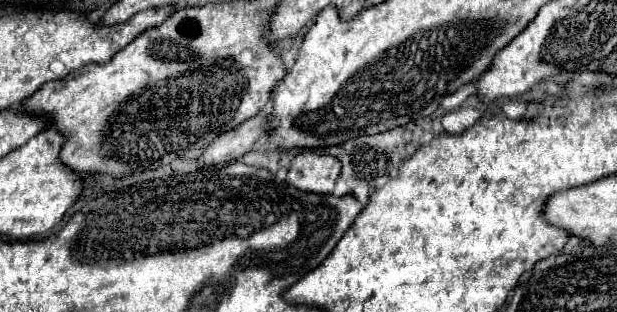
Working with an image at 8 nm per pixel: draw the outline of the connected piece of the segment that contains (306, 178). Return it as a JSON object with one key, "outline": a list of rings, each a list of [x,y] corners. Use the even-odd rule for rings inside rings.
{"outline":[[[303,151],[291,161],[287,183],[301,191],[329,195],[333,193],[339,173],[341,161],[337,157],[317,151]]]}

